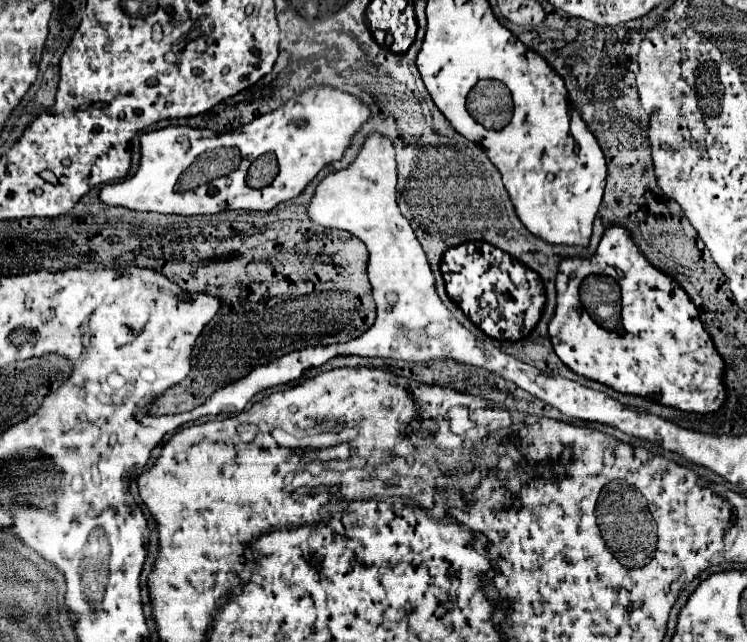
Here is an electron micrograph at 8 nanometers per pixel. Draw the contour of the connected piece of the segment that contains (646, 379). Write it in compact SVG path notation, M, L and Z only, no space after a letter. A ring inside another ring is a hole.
M609 227L605 231L599 243L599 249L591 261L563 259L563 263L559 265L559 275L557 275L557 311L549 323L549 335L551 335L555 353L573 373L593 379L597 383L603 383L619 393L629 393L639 397L663 395L663 397L657 397L661 405L675 407L687 413L697 413L697 415L717 413L725 403L725 383L723 383L725 363L721 355L717 353L709 333L703 329L697 307L669 275L655 269L641 255L631 235L623 227ZM613 279L619 283L619 295L621 295L621 301L625 303L623 313L621 309L619 313L613 313L613 283L615 283Z

